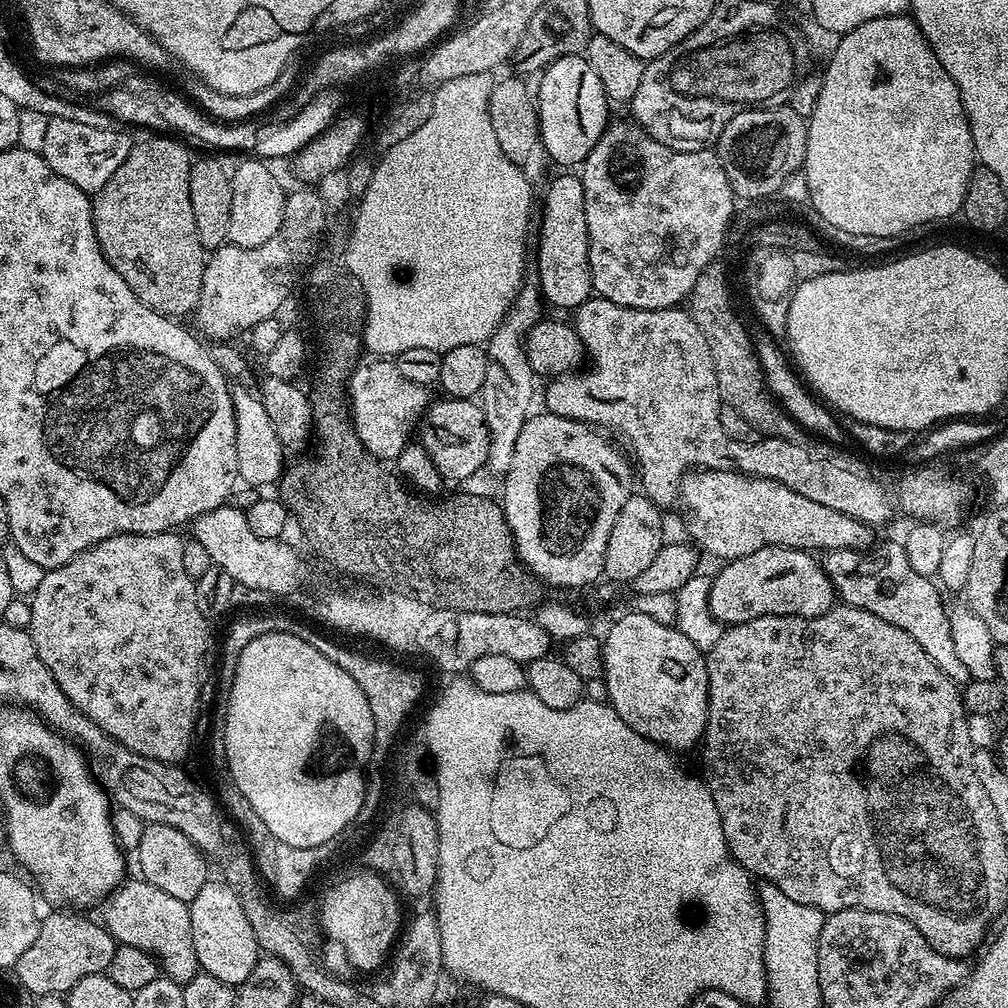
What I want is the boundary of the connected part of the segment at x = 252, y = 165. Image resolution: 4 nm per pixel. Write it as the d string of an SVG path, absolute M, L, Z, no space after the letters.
M249 158L244 160L235 169L231 169L232 197L230 198L230 230L228 231L228 243L237 244L239 248L257 248L262 242L270 242L274 234L284 224L284 202L286 189L275 180L275 174L271 167L263 159Z

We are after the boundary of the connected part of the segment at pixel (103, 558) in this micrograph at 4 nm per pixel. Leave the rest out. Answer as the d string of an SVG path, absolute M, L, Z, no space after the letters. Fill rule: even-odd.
M175 531L159 532L158 534L134 534L119 532L117 536L106 538L97 544L91 544L82 554L70 558L57 568L47 569L36 591L30 596L32 613L28 616L26 627L32 633L34 650L38 650L38 658L54 676L54 682L70 698L70 702L82 714L86 714L106 734L110 734L122 746L142 754L146 758L161 760L164 764L184 762L188 751L192 748L192 735L196 732L196 715L200 712L200 671L204 668L204 655L208 652L209 617L198 610L196 597L196 581L193 576L186 574L186 566L182 566L182 546L184 540L176 537Z

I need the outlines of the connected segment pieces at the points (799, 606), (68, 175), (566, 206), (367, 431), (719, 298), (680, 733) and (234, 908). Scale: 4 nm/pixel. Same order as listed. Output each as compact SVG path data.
M763 548L762 550L754 550L754 554L746 554L737 560L729 560L723 565L724 568L720 573L712 576L712 585L710 586L709 610L712 611L713 617L720 621L724 626L733 624L741 624L742 622L750 622L759 616L817 616L818 614L826 614L837 603L838 597L836 591L832 589L832 583L827 574L824 573L824 565L819 559L816 560L811 551L801 550L799 548Z
M51 118L46 126L46 139L40 155L45 162L66 182L74 182L78 190L95 194L110 182L110 177L126 162L126 155L130 154L134 140L124 132L114 130L109 126L87 126L86 122L74 122L70 118Z
M560 174L544 192L544 213L540 216L540 245L535 245L536 272L540 275L541 297L556 308L575 310L592 295L592 275L588 261L588 231L586 230L586 198L584 182L579 175Z
M372 358L369 361L369 364L364 362L356 367L348 379L353 386L355 425L360 429L360 436L368 444L372 455L381 461L392 462L410 444L408 435L412 427L415 424L417 427L418 421L427 413L429 389L418 382L410 382L410 378L402 378L391 359Z
M720 262L709 264L694 282L694 290L686 301L686 311L692 315L698 330L706 334L706 346L710 346L710 358L714 358L714 370L720 377L720 399L750 422L761 437L782 442L800 442L806 432L794 417L785 411L783 405L768 389L763 366L756 353L753 333L740 321L732 309L732 292L728 289L728 276Z
M628 610L621 620L612 624L612 629L602 640L604 646L604 674L602 685L608 691L607 703L638 734L650 738L669 750L692 748L704 739L704 727L708 721L708 661L686 636L671 624L663 625L647 614Z
M212 878L202 886L202 890L198 890L198 894L190 902L190 926L194 934L194 954L198 954L198 962L203 971L233 986L239 986L246 978L250 978L250 970L254 970L262 953L254 938L254 930L250 930L250 921L246 919L246 914L242 914L242 902L230 885Z

